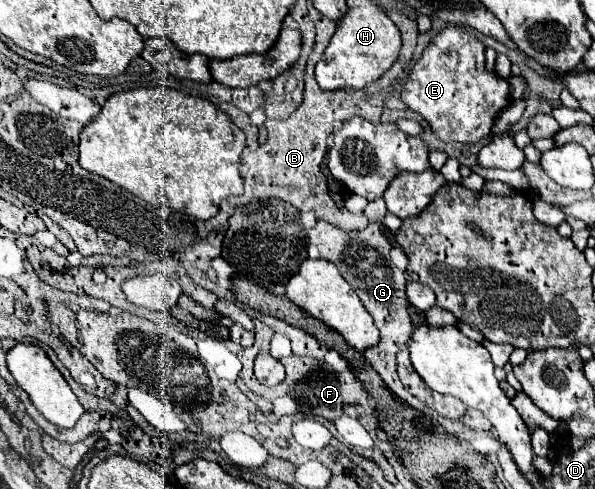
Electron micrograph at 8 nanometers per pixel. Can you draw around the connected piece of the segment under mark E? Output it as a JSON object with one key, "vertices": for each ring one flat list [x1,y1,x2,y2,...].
{"vertices":[[446,24,424,48,402,86,400,100,420,114,442,142,472,144,492,134,496,116,512,102,510,84,490,72,484,60,484,44,462,26]]}

